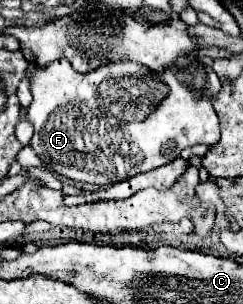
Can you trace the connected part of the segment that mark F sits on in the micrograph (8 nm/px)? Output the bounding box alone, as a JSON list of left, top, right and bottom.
[29,55,221,185]

